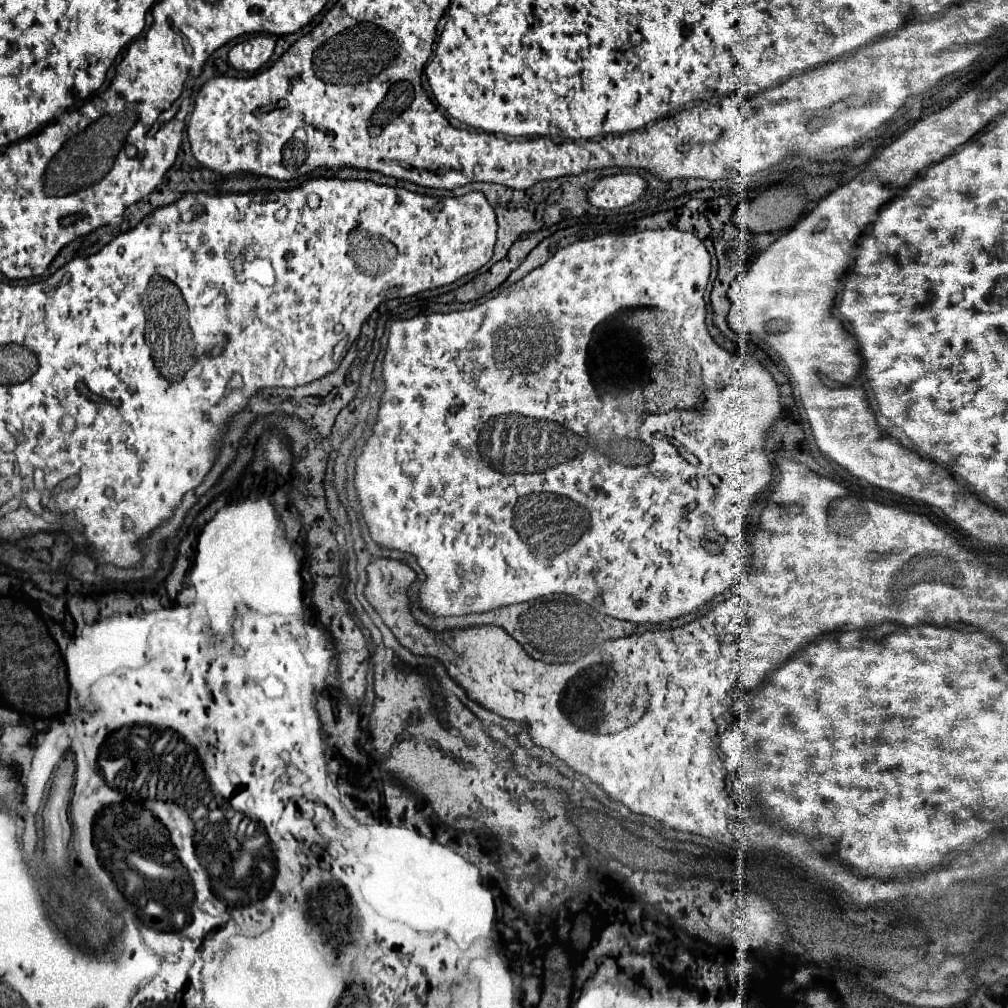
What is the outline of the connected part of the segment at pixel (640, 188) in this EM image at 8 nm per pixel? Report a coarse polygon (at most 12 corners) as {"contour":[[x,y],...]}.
{"contour":[[638,173],[602,177],[588,191],[600,209],[622,209],[646,193]]}

